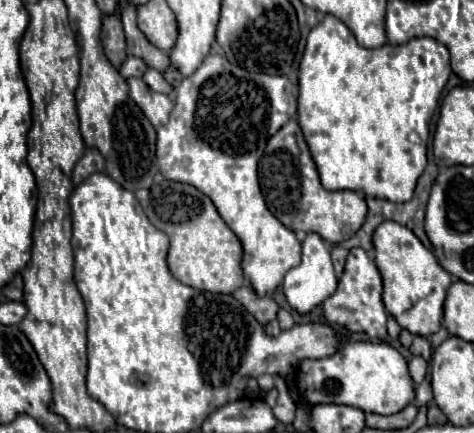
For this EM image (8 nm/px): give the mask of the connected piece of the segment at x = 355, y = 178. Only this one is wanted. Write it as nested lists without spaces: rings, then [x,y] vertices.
[[[326,14],[326,18],[318,26],[314,26],[310,30],[310,36],[307,38],[304,54],[300,62],[300,70],[298,70],[298,124],[300,124],[302,132],[304,132],[310,154],[312,154],[316,166],[318,166],[318,174],[320,174],[320,180],[322,180],[324,188],[328,188],[328,190],[362,190],[366,196],[384,198],[384,200],[390,200],[390,202],[406,202],[406,200],[410,200],[412,194],[414,194],[417,180],[427,165],[430,118],[432,118],[434,108],[438,106],[438,98],[440,98],[440,94],[442,94],[451,73],[449,50],[442,42],[438,42],[434,38],[414,38],[408,44],[400,44],[400,46],[384,44],[382,48],[368,50],[368,48],[358,46],[354,34],[344,26],[342,20],[338,20],[332,14]]]

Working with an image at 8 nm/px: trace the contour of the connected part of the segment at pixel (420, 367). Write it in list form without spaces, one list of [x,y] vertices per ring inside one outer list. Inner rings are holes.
[[[414,356],[410,360],[410,376],[416,384],[420,384],[424,380],[424,376],[427,373],[428,362],[422,358],[422,356]]]

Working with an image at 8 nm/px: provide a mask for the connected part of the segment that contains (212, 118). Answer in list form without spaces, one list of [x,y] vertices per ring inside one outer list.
[[[210,54],[204,58],[198,70],[192,76],[184,78],[176,88],[176,102],[170,112],[170,120],[158,128],[156,162],[162,176],[172,182],[192,184],[216,204],[220,216],[244,246],[244,276],[250,280],[252,288],[260,292],[260,296],[272,294],[284,280],[284,274],[300,264],[300,242],[296,234],[266,208],[258,184],[258,156],[264,154],[268,130],[280,130],[294,114],[296,92],[286,76],[268,78],[268,74],[244,72],[242,68],[232,66],[224,56]]]

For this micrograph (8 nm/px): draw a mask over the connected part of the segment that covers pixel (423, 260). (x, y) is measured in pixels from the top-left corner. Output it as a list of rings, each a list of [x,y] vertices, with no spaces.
[[[386,220],[374,230],[372,236],[376,250],[376,266],[384,280],[384,306],[396,322],[418,336],[430,336],[440,328],[442,304],[452,276],[438,264],[436,256],[416,238],[416,234],[402,224]]]

